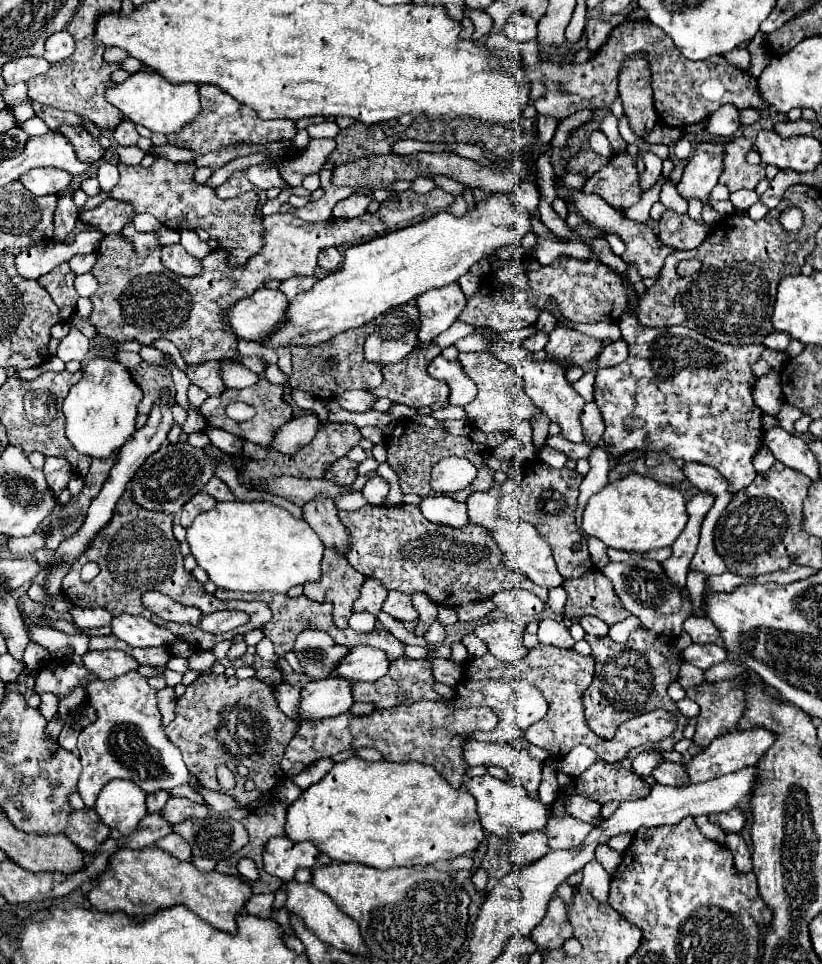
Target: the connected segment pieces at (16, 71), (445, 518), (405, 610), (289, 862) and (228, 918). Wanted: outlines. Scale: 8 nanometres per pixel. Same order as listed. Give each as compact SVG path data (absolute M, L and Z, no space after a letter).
M14 58L12 62L6 62L2 66L2 76L6 84L16 84L16 82L26 82L34 76L46 74L50 70L50 64L44 58Z
M430 494L420 500L420 510L426 520L434 524L444 524L452 528L462 528L468 524L466 504L460 504L444 494Z
M390 590L390 592L388 592L388 598L384 600L382 610L388 612L390 616L394 616L394 618L400 620L400 622L418 620L418 612L416 612L416 608L412 606L412 598L410 598L408 594L404 594L404 592Z
M270 838L264 850L264 870L284 882L294 878L298 868L314 868L318 850L312 842L292 842L290 838Z
M146 846L140 850L120 848L110 858L110 874L100 874L98 884L88 892L90 904L100 912L126 912L128 916L146 916L160 908L170 908L176 904L184 904L204 922L210 922L214 928L224 932L236 932L236 914L248 898L252 890L238 876L212 872L200 872L188 862L180 862L168 852Z

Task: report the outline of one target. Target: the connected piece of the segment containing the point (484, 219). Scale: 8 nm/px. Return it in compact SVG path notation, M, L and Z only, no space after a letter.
M524 182L518 194L494 192L462 218L442 210L430 220L348 248L342 268L320 278L310 290L292 298L288 302L286 320L260 344L272 350L280 346L318 346L344 330L372 322L388 308L402 306L432 288L456 282L484 256L494 256L498 248L514 244L532 232L530 212L538 210L538 202L538 186Z

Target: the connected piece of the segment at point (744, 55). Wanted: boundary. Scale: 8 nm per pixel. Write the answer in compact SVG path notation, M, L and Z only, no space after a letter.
M734 50L732 54L724 54L724 58L728 58L728 62L732 62L734 66L740 66L740 70L748 70L750 68L750 52L748 50Z

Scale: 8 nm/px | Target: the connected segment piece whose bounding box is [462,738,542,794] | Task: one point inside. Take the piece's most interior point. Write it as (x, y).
(524, 771)

